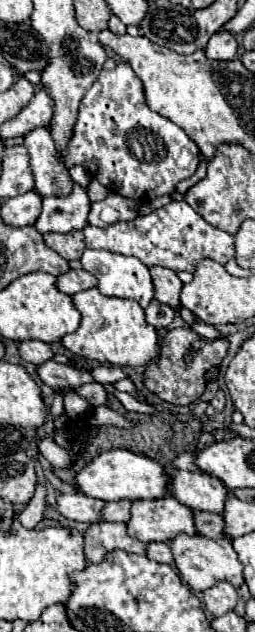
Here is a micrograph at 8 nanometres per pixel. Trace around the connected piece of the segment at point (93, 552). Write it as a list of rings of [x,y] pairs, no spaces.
[[[91,523],[85,531],[85,557],[91,563],[99,563],[105,553],[113,549],[125,549],[129,553],[143,555],[143,543],[125,533],[125,523]]]

